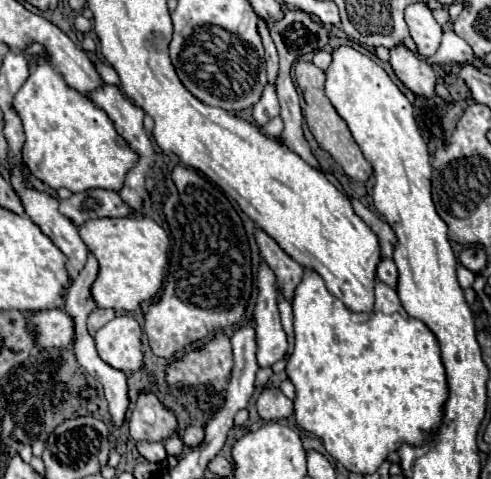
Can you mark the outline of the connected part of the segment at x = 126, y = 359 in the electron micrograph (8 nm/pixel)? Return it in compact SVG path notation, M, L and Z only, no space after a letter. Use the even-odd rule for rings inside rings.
M116 315L96 331L94 341L102 361L124 373L142 367L142 329L130 315Z

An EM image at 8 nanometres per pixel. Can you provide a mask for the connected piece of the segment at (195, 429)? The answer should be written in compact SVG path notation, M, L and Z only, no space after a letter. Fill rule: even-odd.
M188 425L184 431L184 445L188 447L196 447L204 441L204 427L200 425Z

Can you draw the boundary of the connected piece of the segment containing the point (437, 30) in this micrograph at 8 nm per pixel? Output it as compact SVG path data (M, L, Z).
M414 3L406 7L406 23L418 51L422 55L436 53L442 39L442 27L436 23L432 11L424 3Z

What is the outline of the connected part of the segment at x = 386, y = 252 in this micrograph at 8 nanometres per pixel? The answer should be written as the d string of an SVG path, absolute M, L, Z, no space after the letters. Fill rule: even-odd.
M348 197L350 199L350 203L352 203L352 207L354 207L354 213L376 233L376 237L378 237L378 241L380 241L380 253L382 253L382 257L392 257L392 251L394 251L394 247L396 247L396 235L394 235L394 231L390 229L390 225L386 223L386 221L382 221L382 219L378 219L368 207L364 207L358 199L354 199L354 197Z

